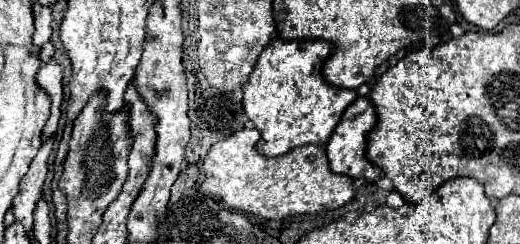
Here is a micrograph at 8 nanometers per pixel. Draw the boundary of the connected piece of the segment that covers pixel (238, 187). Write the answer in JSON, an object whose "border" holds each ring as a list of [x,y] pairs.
{"border":[[[242,129],[212,145],[208,157],[204,159],[206,181],[202,183],[202,193],[220,197],[228,209],[252,213],[264,219],[284,219],[292,215],[338,209],[354,197],[352,179],[332,173],[322,145],[310,143],[270,159],[256,151],[256,143],[258,129]]]}

